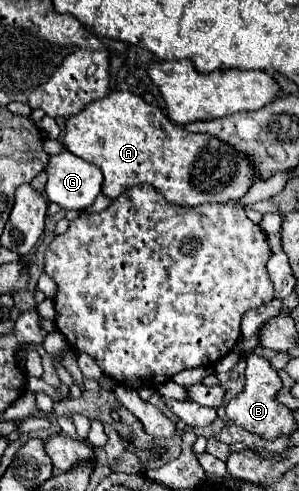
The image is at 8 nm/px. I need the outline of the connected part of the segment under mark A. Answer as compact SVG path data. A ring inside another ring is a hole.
M111 92L103 100L91 102L79 114L67 118L65 124L65 146L75 156L95 164L103 172L103 194L109 198L121 196L127 188L135 184L151 184L155 186L167 202L181 206L199 206L207 202L219 204L237 204L249 188L255 184L257 168L255 162L239 152L237 148L221 142L211 134L191 134L181 126L173 124L159 106L147 104L141 96L131 92Z

